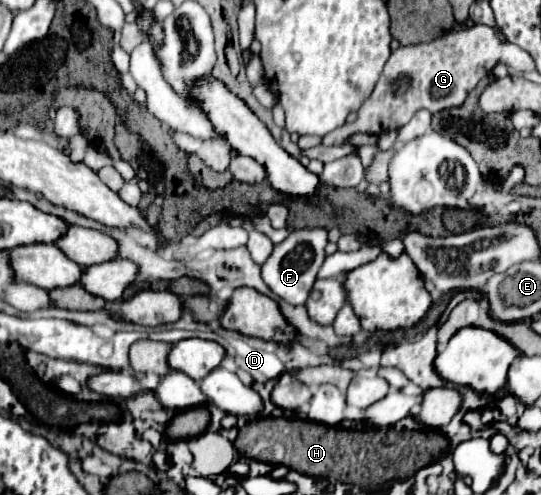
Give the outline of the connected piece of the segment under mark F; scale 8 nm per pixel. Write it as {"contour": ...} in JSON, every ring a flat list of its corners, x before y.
{"contour":[[291,229,289,237,275,245,273,255,263,263,263,281,283,301,291,305,303,305,315,283,315,275,325,261,327,231,325,229]]}

